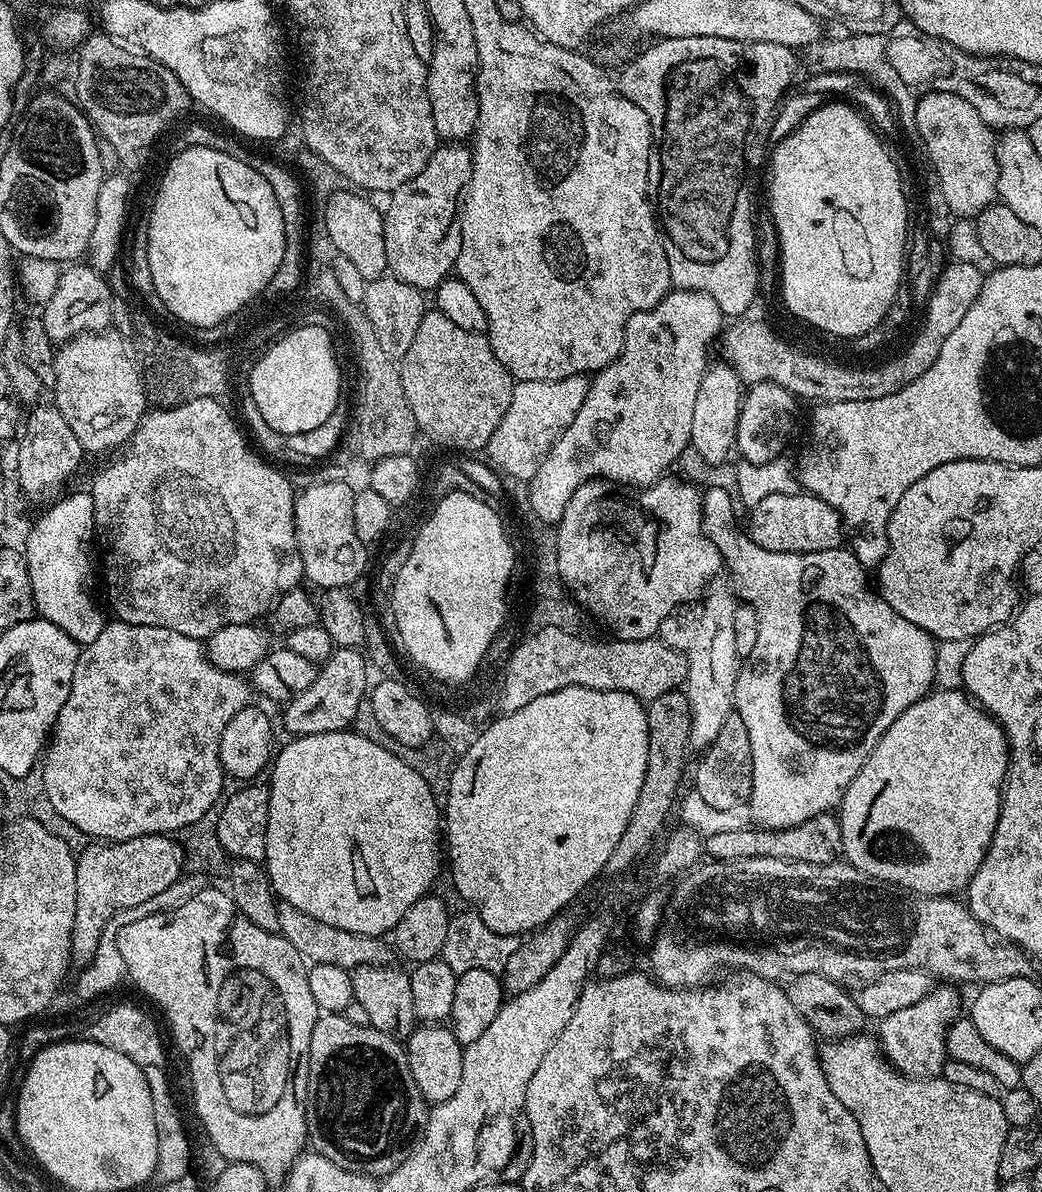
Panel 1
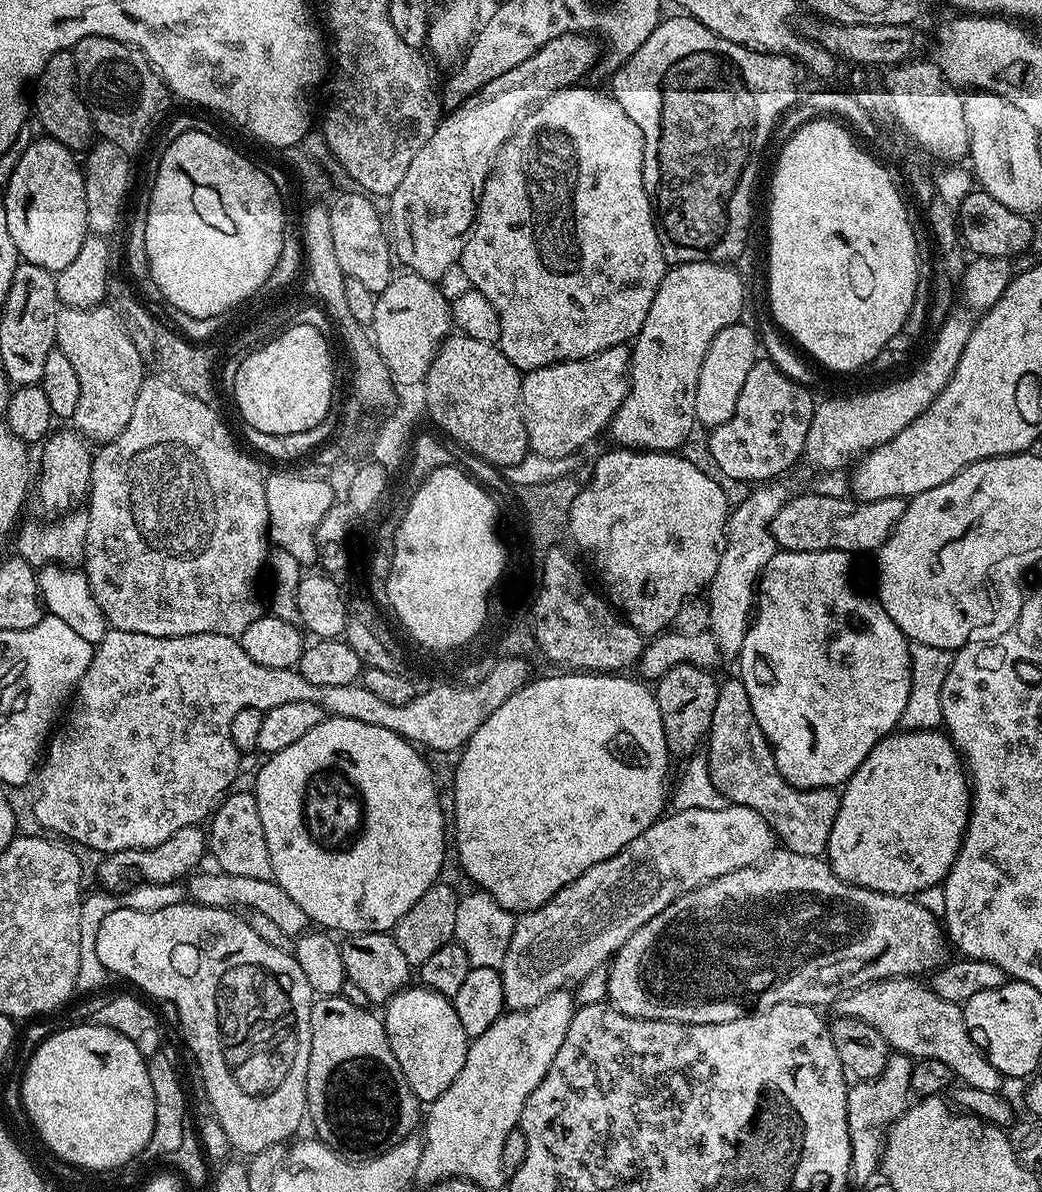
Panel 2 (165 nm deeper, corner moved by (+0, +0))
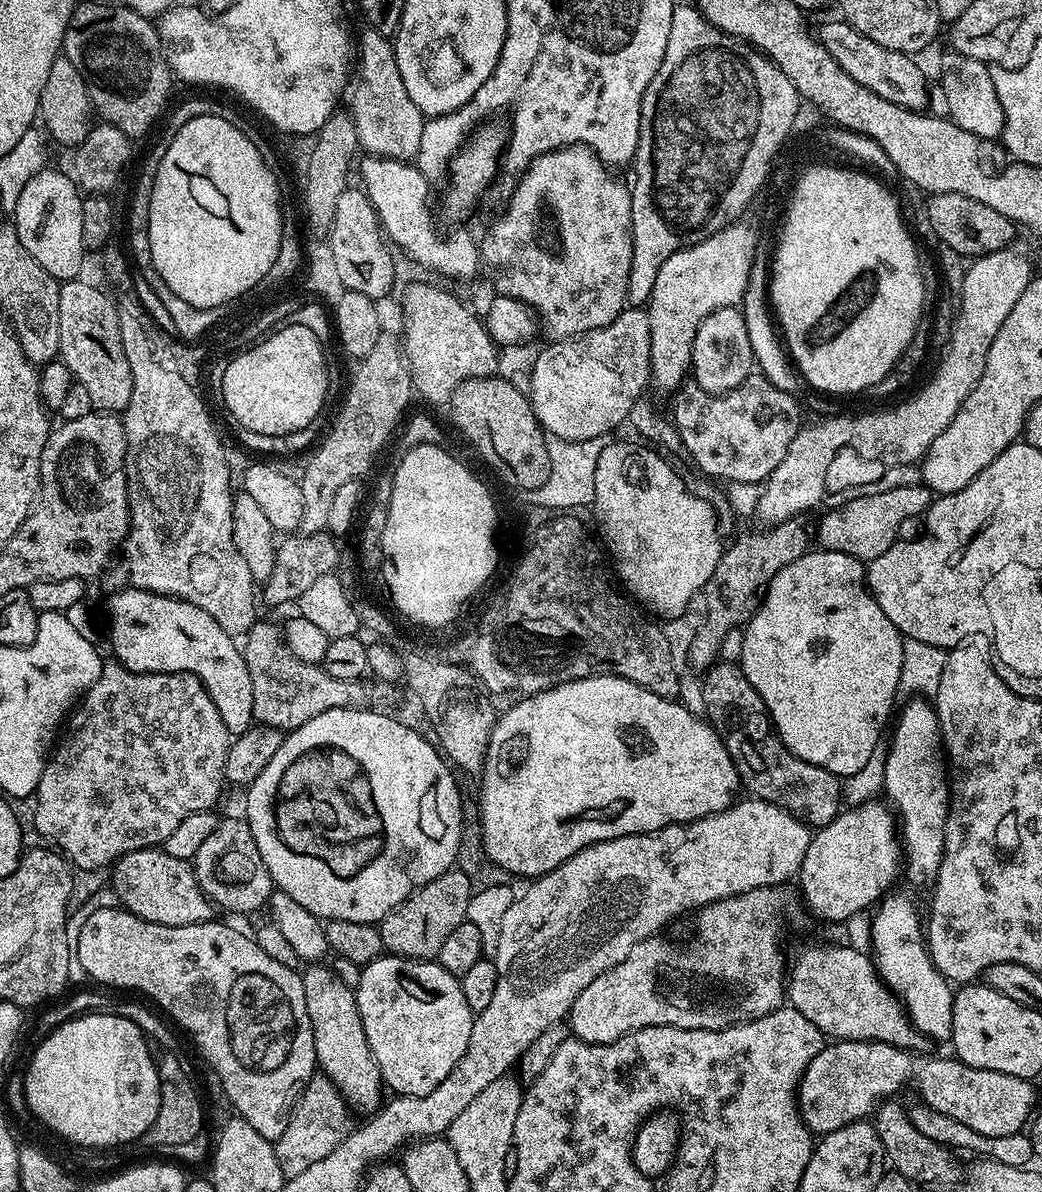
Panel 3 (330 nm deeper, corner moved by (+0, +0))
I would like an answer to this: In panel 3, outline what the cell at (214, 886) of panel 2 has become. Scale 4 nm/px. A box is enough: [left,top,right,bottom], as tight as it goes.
[110,847,214,926]

